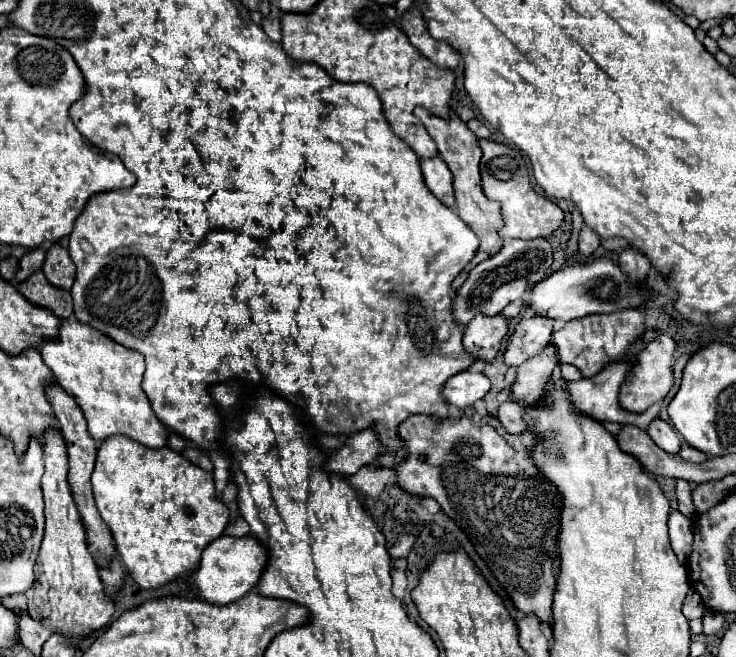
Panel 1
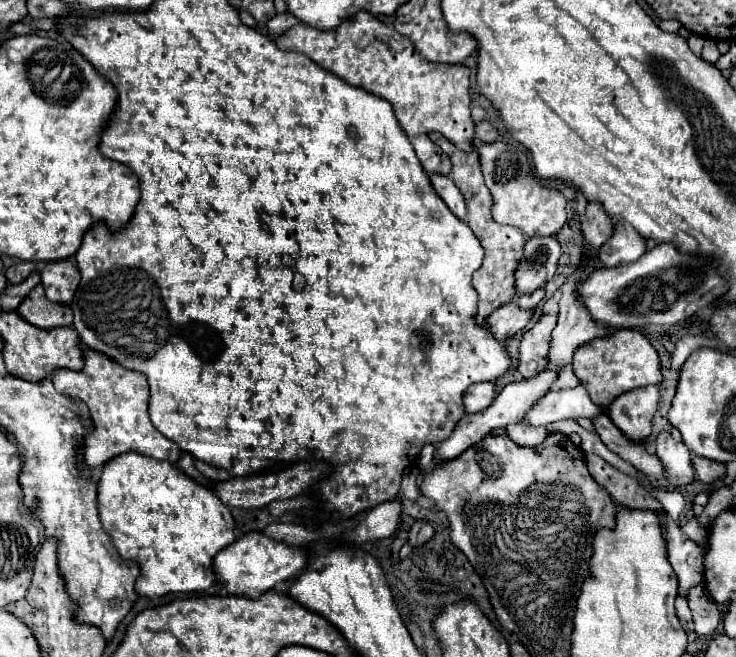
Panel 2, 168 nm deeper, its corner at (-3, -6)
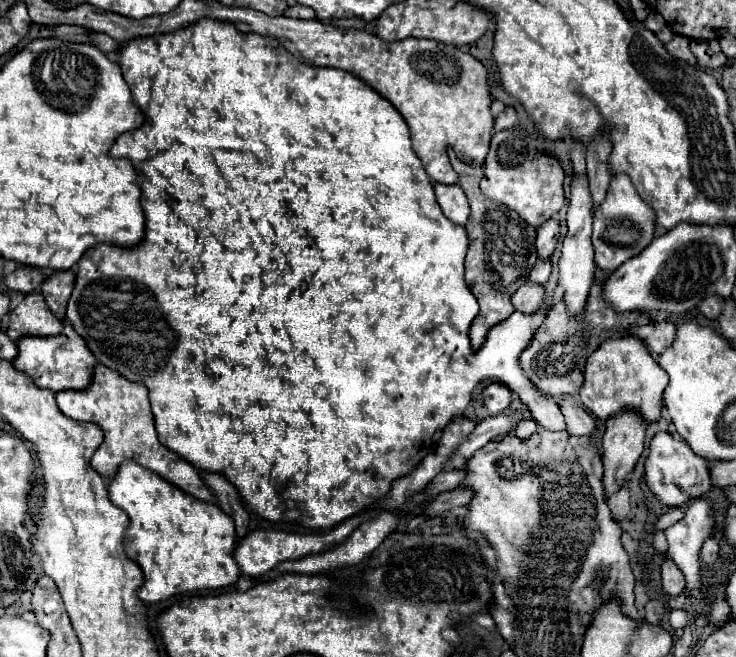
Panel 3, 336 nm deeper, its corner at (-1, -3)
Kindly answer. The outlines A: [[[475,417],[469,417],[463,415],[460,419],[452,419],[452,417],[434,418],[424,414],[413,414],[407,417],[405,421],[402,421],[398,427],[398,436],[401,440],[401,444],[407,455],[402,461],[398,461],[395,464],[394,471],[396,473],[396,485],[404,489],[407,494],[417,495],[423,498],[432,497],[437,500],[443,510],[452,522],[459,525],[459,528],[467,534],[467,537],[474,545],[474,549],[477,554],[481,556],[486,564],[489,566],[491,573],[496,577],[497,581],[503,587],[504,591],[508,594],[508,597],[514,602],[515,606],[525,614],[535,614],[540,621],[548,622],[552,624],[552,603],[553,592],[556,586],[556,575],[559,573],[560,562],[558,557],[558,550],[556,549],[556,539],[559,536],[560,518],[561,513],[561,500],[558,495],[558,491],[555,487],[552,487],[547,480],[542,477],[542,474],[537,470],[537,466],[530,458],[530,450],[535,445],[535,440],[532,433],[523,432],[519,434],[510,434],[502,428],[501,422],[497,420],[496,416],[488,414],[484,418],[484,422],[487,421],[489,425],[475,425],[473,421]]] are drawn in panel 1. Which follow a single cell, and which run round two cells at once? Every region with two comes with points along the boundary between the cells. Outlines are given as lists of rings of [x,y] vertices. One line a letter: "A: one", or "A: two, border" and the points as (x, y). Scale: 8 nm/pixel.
A: one

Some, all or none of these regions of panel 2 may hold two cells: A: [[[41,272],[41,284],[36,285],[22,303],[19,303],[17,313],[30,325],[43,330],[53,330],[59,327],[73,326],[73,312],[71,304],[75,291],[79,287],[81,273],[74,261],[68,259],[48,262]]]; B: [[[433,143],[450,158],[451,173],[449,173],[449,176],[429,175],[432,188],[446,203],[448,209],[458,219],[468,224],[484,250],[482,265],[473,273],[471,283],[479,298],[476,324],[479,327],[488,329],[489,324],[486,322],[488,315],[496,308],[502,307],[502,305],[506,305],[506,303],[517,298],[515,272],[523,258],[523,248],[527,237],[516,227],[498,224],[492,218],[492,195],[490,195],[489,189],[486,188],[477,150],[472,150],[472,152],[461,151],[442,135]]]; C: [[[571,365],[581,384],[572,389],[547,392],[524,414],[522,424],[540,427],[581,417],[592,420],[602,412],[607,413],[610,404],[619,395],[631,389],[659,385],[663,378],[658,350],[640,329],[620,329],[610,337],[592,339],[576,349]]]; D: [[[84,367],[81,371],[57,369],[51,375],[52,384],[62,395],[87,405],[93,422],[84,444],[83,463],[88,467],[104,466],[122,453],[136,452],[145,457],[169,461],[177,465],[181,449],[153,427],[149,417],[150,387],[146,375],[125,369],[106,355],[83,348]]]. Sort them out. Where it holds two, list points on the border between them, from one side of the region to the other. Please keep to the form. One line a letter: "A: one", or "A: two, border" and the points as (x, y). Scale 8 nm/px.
A: two, border (41, 284), (45, 295), (50, 300), (68, 305)
B: two, border (449, 175), (449, 178), (464, 199), (466, 221)
C: two, border (580, 384), (587, 392), (589, 398), (603, 411)
D: one

